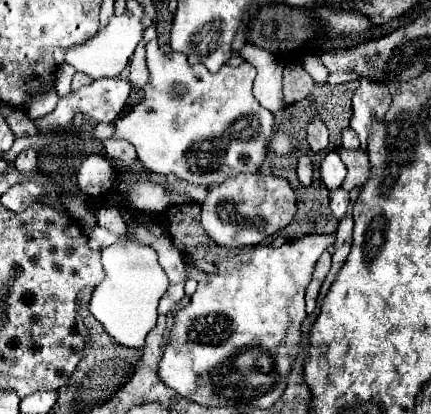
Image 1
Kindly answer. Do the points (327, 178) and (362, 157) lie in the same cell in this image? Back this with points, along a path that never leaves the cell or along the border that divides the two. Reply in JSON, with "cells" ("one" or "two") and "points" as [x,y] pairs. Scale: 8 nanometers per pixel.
{"cells":"two","points":[[335,151],[338,153],[338,156],[340,156],[342,162],[344,162],[347,168],[347,174],[344,183],[342,184],[342,187]]}

